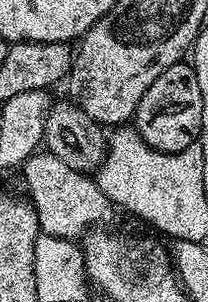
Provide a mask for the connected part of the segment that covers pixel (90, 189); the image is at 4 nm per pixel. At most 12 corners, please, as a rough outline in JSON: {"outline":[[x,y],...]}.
{"outline":[[47,152],[22,167],[49,238],[76,240],[112,214],[105,187]]}

